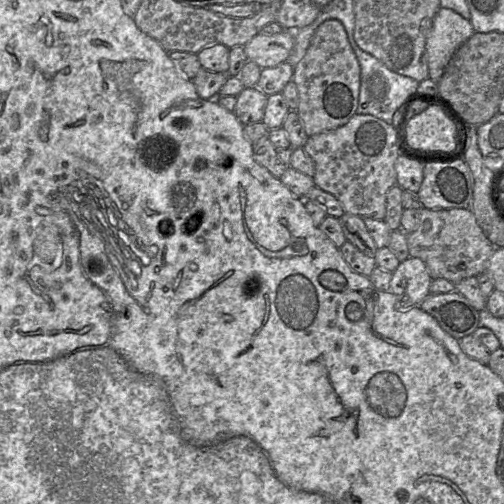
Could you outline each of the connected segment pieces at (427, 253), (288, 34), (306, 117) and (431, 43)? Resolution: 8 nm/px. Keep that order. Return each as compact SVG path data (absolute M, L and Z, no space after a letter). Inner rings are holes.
M420 207L418 227L412 233L407 233L407 246L410 257L419 258L425 263L432 280L442 278L453 284L486 271L488 260L496 248L469 208Z
M284 29L280 33L272 35L259 32L244 45L244 51L248 61L252 61L264 69L276 67L287 61L293 46L293 32Z
M339 20L324 21L315 31L304 57L293 67L299 104L297 113L308 137L334 130L356 113L360 66Z
M440 7L433 18L425 43L431 80L439 81L453 54L474 32L470 20L451 9Z

